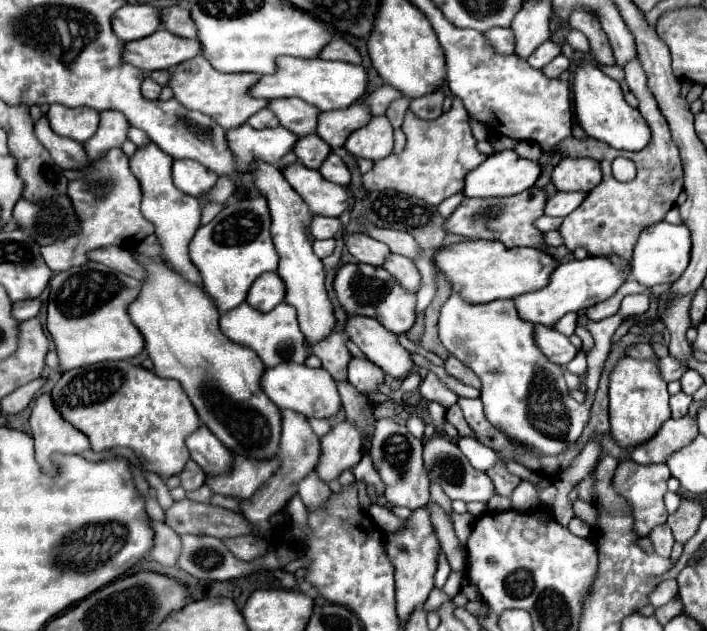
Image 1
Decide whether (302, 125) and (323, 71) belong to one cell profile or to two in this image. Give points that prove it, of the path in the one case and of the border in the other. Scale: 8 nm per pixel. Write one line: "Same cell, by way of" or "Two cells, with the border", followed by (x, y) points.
Two cells, with the border (271, 101), (273, 99), (278, 98), (301, 98), (302, 100), (308, 102), (308, 104), (312, 104), (312, 106), (321, 109), (321, 112)

